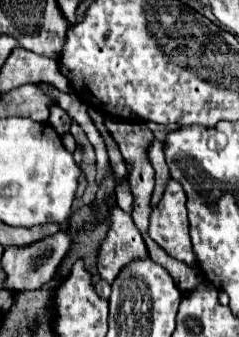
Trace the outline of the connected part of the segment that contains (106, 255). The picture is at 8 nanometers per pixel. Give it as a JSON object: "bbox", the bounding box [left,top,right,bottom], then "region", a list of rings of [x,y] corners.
{"bbox":[97,193,147,283],"region":[[[109,193],[107,197],[111,197],[111,227],[99,247],[97,271],[101,279],[111,283],[127,261],[147,257],[147,247],[131,215],[117,207],[115,193]]]}

